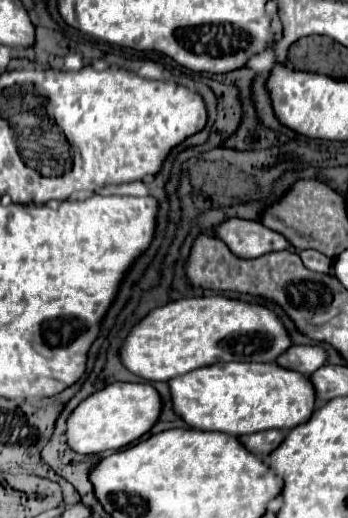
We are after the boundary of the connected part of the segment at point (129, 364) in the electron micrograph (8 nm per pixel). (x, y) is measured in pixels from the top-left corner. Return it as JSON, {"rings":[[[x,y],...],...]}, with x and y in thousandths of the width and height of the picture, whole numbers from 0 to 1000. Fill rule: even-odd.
{"rings":[[[647,569],[549,573],[434,600],[382,631],[348,674],[359,708],[422,736],[486,736],[572,708],[652,697],[790,697],[836,670],[830,639],[784,597]]]}

